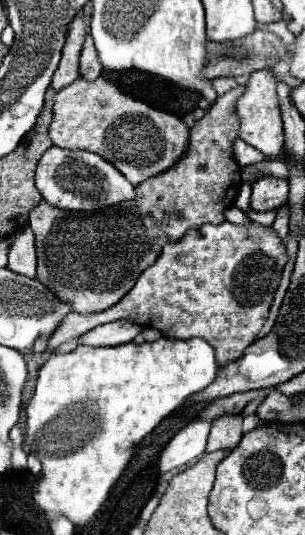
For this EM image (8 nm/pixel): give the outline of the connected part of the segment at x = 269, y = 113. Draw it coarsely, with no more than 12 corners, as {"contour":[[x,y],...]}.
{"contour":[[271,70],[251,74],[237,100],[239,138],[267,156],[283,150]]}

